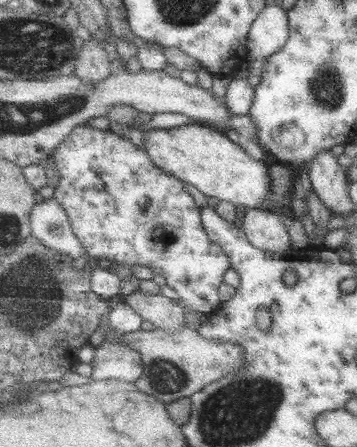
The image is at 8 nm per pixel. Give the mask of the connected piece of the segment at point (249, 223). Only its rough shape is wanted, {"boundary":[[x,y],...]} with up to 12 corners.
{"boundary":[[247,208],[247,239],[277,255],[292,250],[289,227],[276,210]]}

